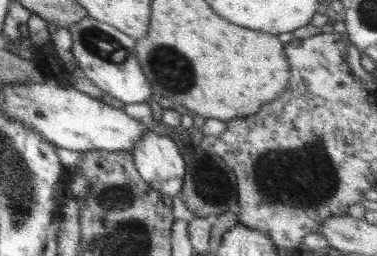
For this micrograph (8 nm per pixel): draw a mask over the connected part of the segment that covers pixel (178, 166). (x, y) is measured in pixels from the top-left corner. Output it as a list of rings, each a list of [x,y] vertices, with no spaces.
[[[152,131],[134,144],[133,164],[150,188],[166,196],[177,196],[186,175],[185,162],[177,144]]]

